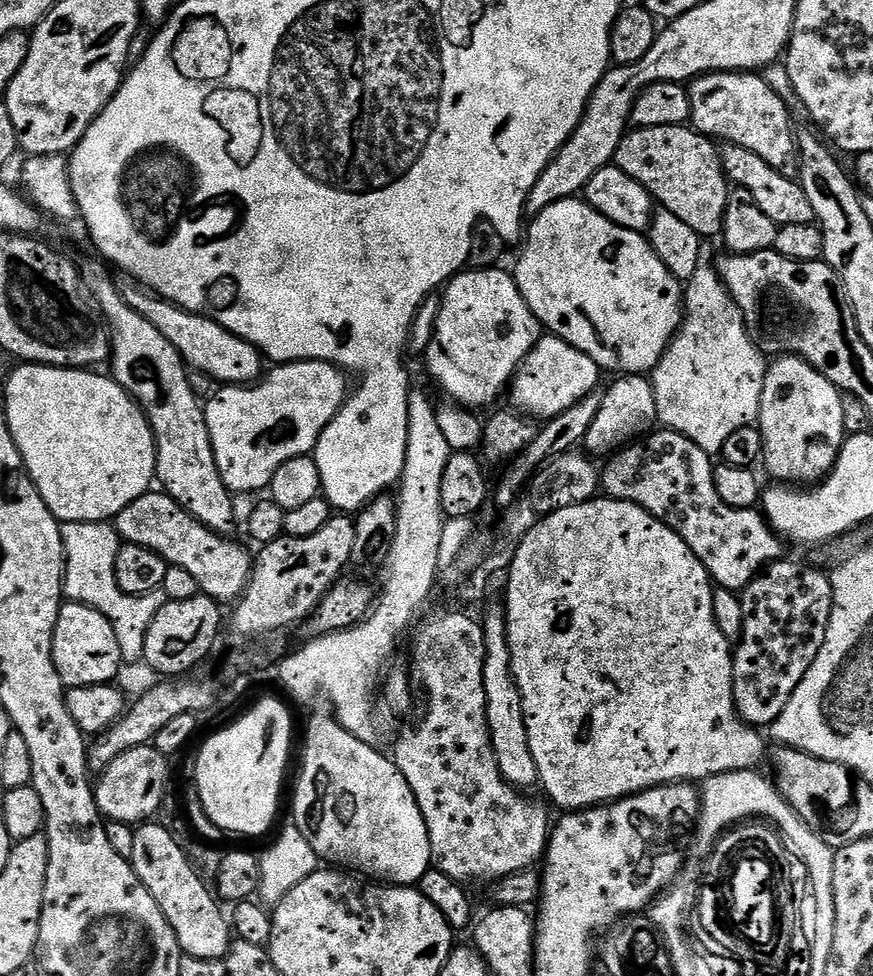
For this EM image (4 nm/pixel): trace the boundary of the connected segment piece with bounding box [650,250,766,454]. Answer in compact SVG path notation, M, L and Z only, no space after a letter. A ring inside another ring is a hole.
M708 250L701 251L698 270L686 282L682 292L682 323L679 332L672 337L671 344L662 354L650 373L657 421L667 431L677 432L703 452L719 454L726 446L726 438L742 426L753 426L760 419L762 386L766 371L766 357L754 346L748 328L744 325L742 314L728 293L728 287L715 267L711 268L712 256Z

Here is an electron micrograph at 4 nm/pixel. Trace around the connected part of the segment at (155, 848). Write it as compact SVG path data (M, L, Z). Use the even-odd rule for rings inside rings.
M144 822L135 829L131 866L138 874L142 886L146 886L146 890L150 890L150 898L154 898L154 902L158 902L162 914L166 914L166 922L170 922L170 926L178 938L181 953L194 960L220 960L234 943L229 917L220 909L221 901L214 895L213 889L209 885L209 889L204 885L203 878L196 873L195 866L188 861L183 846L172 837L171 830L156 823Z

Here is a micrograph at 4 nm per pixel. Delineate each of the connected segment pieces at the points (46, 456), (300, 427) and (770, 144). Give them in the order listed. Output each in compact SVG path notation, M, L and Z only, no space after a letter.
M21 363L8 376L8 385L4 388L4 400L2 407L8 415L8 425L12 431L14 442L24 459L24 466L28 469L28 476L36 483L36 489L40 497L46 502L46 506L55 514L56 519L61 522L73 520L94 520L97 522L108 522L115 518L130 502L134 502L143 496L145 492L153 487L156 480L156 439L152 433L152 427L141 413L137 403L128 395L128 391L117 384L111 375L99 376L96 370L81 370L79 368L65 368L63 366L49 366L46 364Z
M297 360L273 368L269 376L247 386L217 387L204 404L218 474L233 494L263 493L278 474L278 466L286 466L290 458L312 456L322 430L350 395L349 377L334 364Z
M711 72L705 76L698 76L695 80L691 81L687 85L688 97L690 98L690 106L692 107L692 114L690 117L691 127L695 128L696 131L702 133L702 135L711 138L713 141L721 142L725 145L737 144L742 146L746 150L750 150L754 154L758 154L758 158L762 158L762 162L766 162L774 170L781 172L783 176L790 176L793 178L799 177L800 174L800 147L796 145L796 134L797 129L792 128L792 116L788 113L788 108L784 105L784 100L763 80L763 75L757 74L756 72Z

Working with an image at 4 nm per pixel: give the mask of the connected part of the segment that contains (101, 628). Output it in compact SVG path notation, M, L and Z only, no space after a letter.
M71 602L61 603L58 622L54 626L54 642L52 643L52 657L54 666L68 688L78 686L94 686L95 684L113 683L122 669L122 650L118 650L118 634L114 634L114 626L98 610L85 604Z

